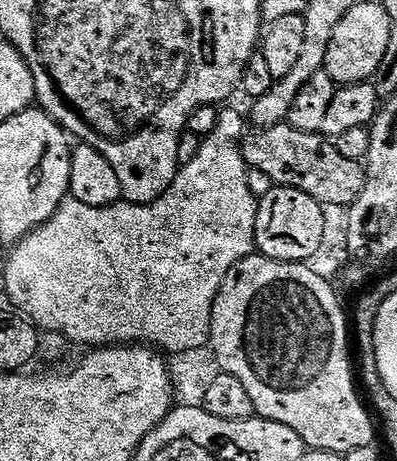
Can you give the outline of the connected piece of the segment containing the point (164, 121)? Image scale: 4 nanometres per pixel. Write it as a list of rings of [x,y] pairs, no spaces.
[[[34,47],[32,51],[21,51],[30,57],[28,65],[34,65],[34,71],[30,74],[32,88],[36,90],[35,104],[43,109],[48,117],[55,117],[63,128],[69,138],[75,139],[78,135],[82,135],[82,143],[85,139],[90,139],[87,148],[91,152],[100,153],[108,160],[108,165],[112,168],[112,173],[116,176],[116,181],[120,184],[120,189],[124,192],[123,200],[130,205],[150,205],[152,202],[157,201],[158,198],[166,192],[172,185],[173,179],[176,178],[178,166],[181,164],[182,156],[180,157],[180,136],[185,132],[186,126],[189,124],[189,117],[182,117],[183,125],[176,125],[176,115],[172,113],[172,117],[166,113],[156,117],[154,125],[148,127],[144,133],[140,133],[134,139],[128,139],[128,143],[116,145],[112,147],[112,143],[104,143],[100,139],[96,139],[88,129],[84,129],[80,125],[80,121],[76,119],[76,115],[70,111],[63,111],[59,113],[56,111],[58,108],[58,87],[56,91],[52,89],[50,79],[46,77],[44,69],[36,63],[36,55],[34,55]]]

